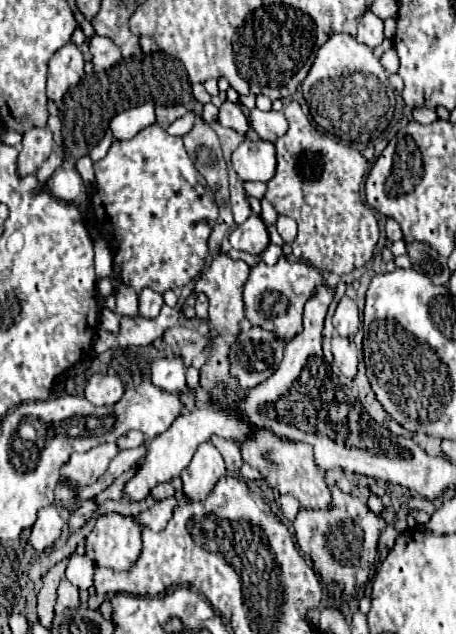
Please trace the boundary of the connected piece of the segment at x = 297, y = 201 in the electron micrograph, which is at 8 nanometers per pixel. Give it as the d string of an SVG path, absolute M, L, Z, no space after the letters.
M289 101L283 107L283 115L287 117L289 131L275 141L277 173L267 183L265 199L279 215L297 221L299 233L293 243L293 255L299 261L319 271L347 275L371 261L379 239L377 219L359 197L369 163L357 149L321 135L297 101Z

